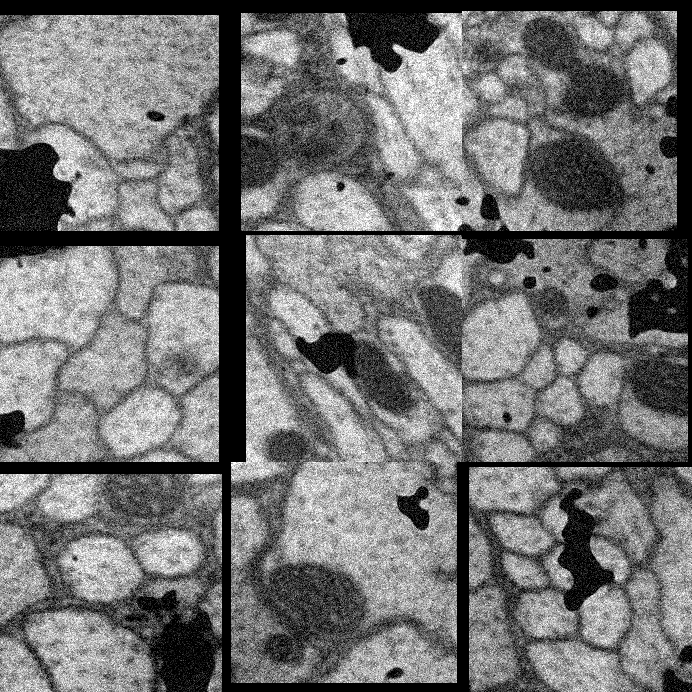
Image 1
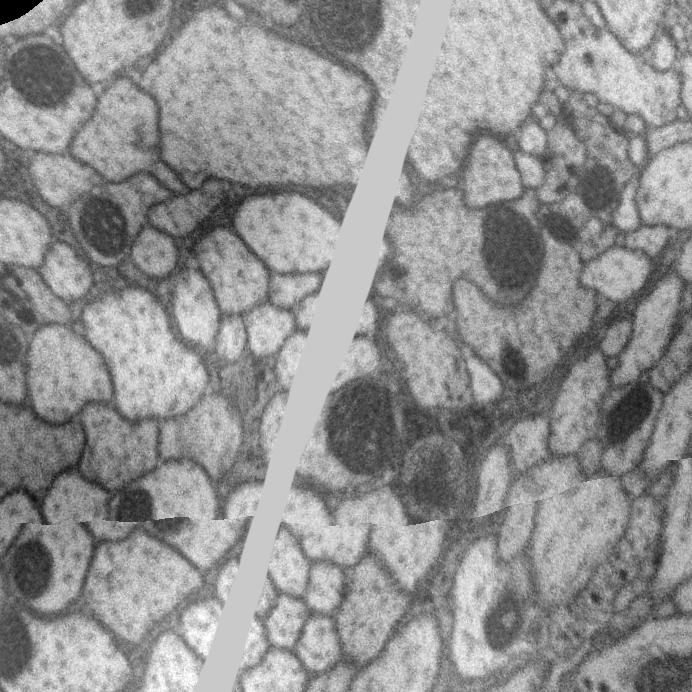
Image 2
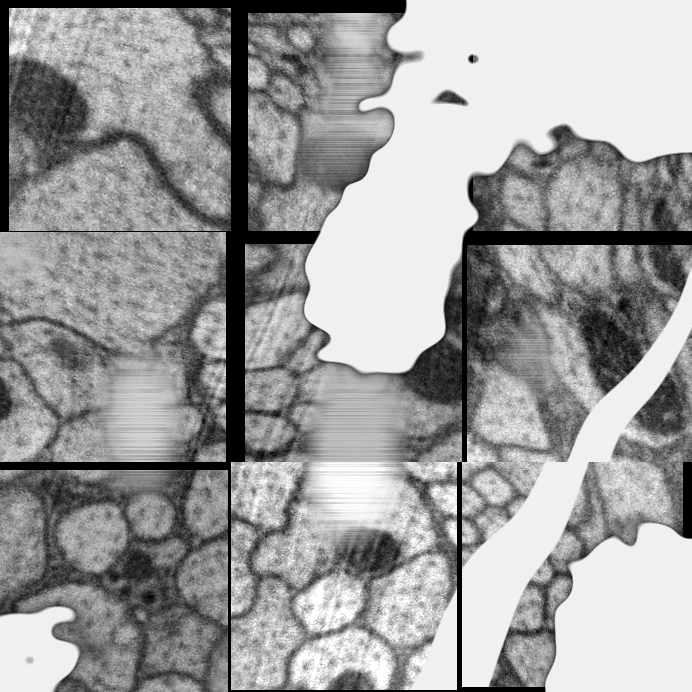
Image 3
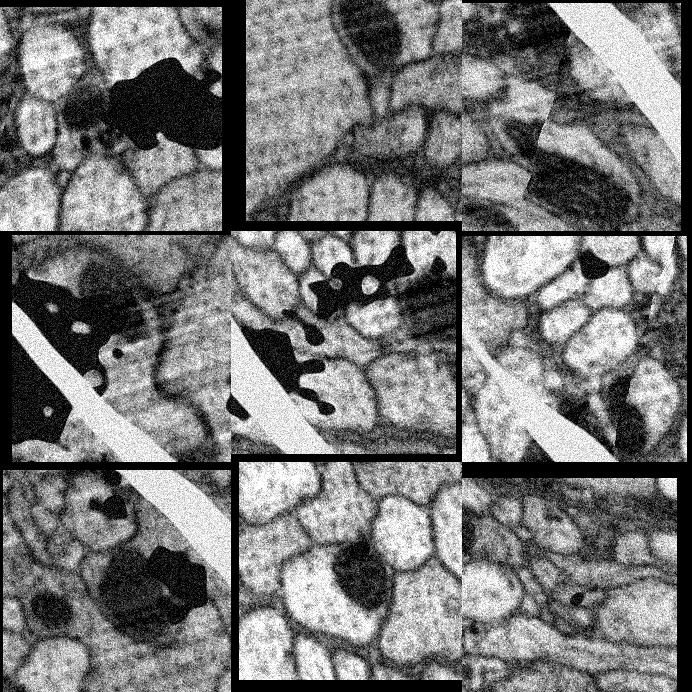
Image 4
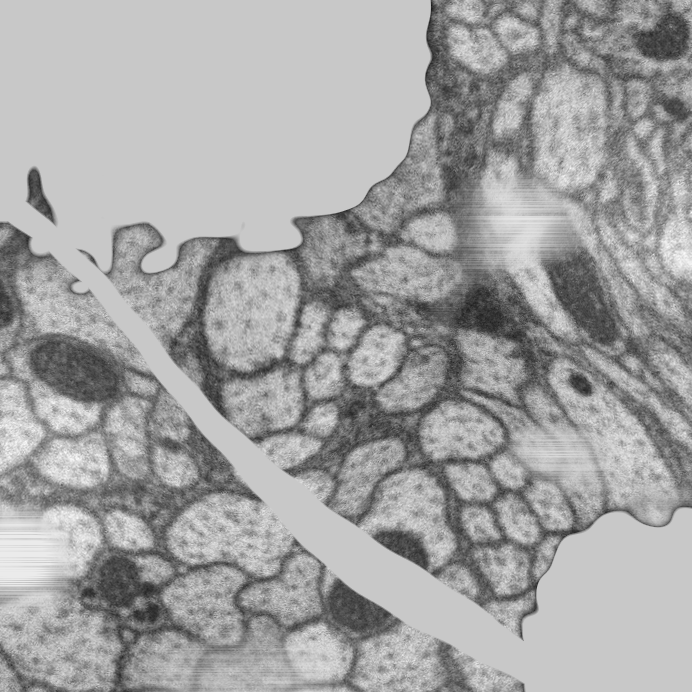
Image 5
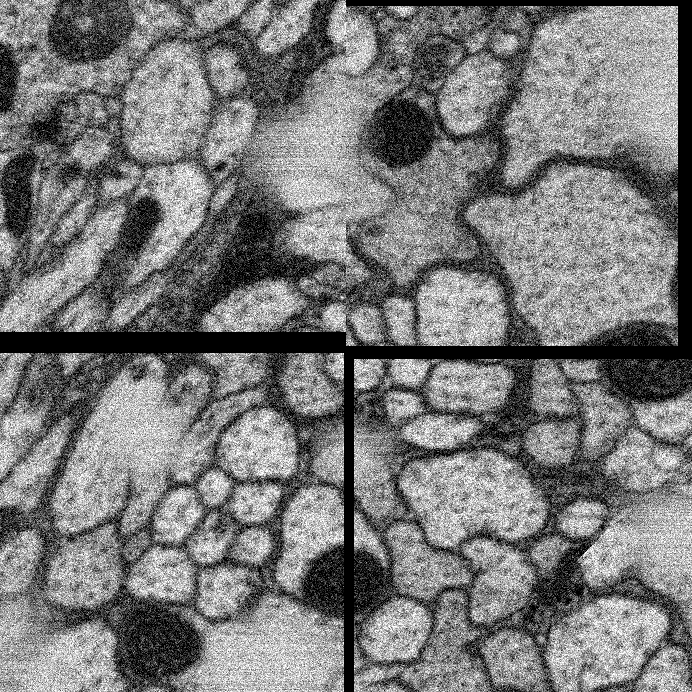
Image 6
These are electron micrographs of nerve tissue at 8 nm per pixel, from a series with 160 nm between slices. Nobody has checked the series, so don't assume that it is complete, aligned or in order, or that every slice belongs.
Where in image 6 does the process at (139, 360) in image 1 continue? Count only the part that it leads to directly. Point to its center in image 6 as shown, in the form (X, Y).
(418, 571)

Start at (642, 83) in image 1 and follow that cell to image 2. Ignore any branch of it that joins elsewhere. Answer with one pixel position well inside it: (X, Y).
(618, 273)

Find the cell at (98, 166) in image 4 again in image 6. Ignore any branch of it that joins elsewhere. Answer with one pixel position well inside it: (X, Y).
(504, 581)

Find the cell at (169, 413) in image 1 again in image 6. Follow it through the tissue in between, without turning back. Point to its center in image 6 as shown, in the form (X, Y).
(398, 631)

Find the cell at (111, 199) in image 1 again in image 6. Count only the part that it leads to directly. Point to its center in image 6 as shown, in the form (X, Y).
(662, 380)

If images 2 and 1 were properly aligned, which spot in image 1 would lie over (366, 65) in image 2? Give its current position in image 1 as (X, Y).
(367, 609)

